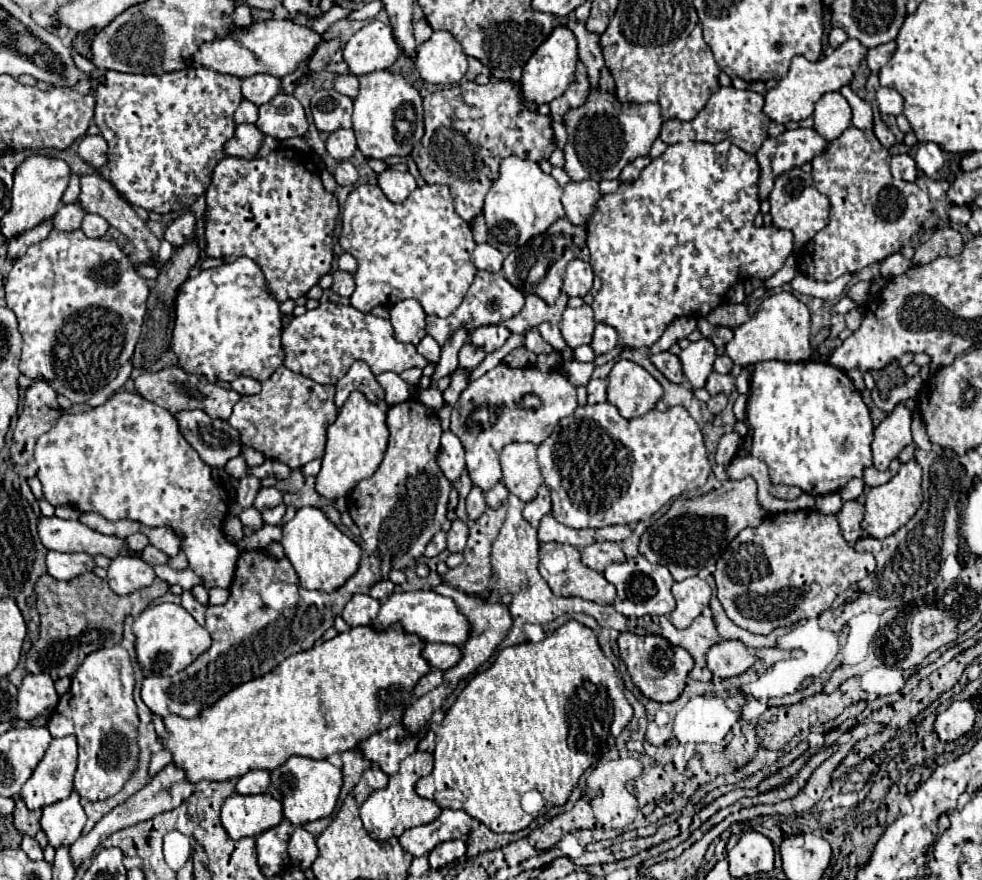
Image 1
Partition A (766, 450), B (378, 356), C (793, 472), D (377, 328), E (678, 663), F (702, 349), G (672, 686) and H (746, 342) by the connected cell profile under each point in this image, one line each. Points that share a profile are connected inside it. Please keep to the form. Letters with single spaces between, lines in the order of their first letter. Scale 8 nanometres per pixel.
A C
B D
E G
F
H

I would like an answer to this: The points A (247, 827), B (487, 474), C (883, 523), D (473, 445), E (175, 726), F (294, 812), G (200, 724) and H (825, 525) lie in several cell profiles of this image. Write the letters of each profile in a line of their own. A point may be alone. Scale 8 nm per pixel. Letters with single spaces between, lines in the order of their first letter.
A
B D
C
E G
F
H

